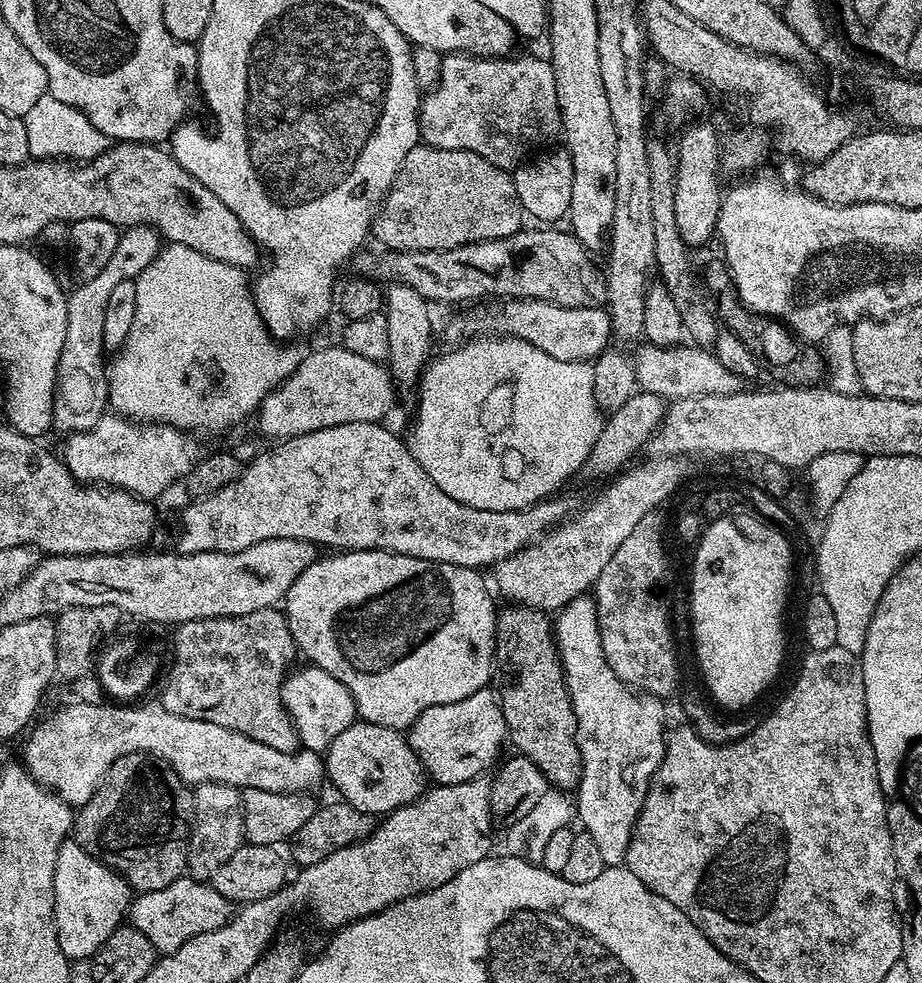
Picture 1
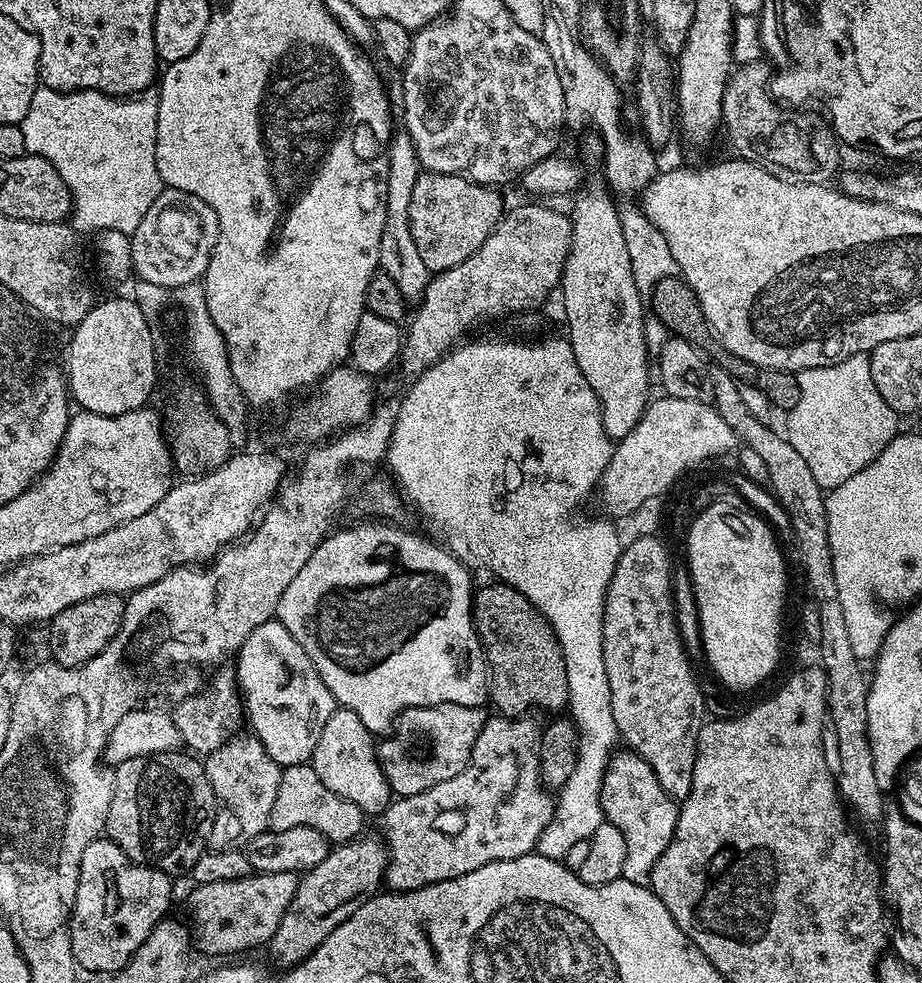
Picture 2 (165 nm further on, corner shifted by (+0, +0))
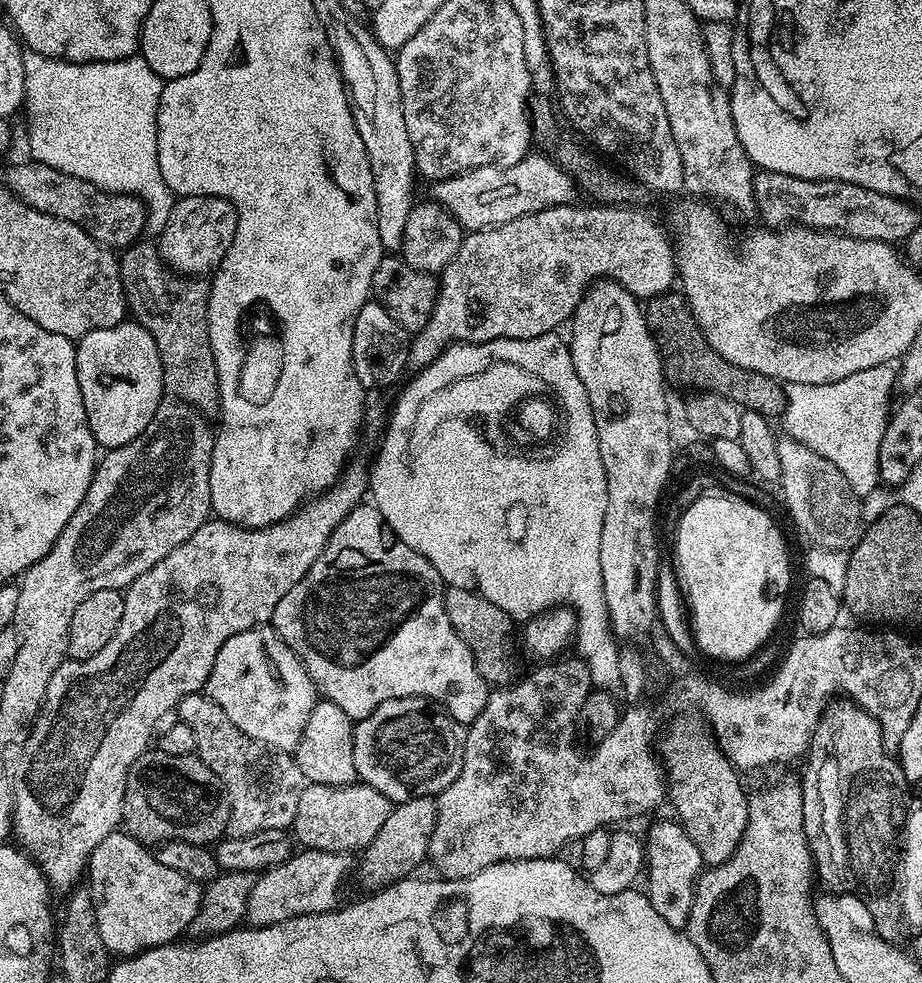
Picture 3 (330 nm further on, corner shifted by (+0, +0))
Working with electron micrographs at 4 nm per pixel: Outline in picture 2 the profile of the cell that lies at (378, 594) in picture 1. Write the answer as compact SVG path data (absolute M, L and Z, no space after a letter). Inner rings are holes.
M392 522L376 523L380 524L356 524L353 528L344 528L341 532L336 530L325 536L324 541L314 550L314 554L310 554L310 559L306 562L306 566L302 566L302 570L298 570L297 576L294 577L294 582L290 582L290 586L286 586L286 590L282 590L282 602L278 602L275 619L280 620L282 626L286 626L286 630L290 630L290 634L294 634L298 646L302 646L302 650L306 650L310 662L314 662L314 666L318 670L322 682L326 682L326 690L330 690L330 694L335 698L337 705L341 708L354 710L354 714L358 714L358 718L362 718L362 726L366 726L366 730L370 730L373 734L387 734L391 732L392 725L396 723L396 719L398 719L407 708L421 708L422 706L434 706L435 704L457 704L458 706L474 706L475 708L487 705L490 700L490 673L488 670L488 660L484 656L484 648L480 644L480 639L476 633L476 627L472 621L474 583L472 584L471 574L464 569L464 564L458 557L451 556L446 549L439 548L434 541L427 540L426 537L419 536L416 532L407 532L404 528L395 528Z

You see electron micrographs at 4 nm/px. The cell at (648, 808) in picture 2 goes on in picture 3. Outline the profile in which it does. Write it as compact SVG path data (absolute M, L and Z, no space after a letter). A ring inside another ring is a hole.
M675 819L660 820L646 835L646 895L650 906L658 910L658 915L670 922L670 926L687 929L692 903L696 897L696 881L705 867L698 846L690 842L690 834Z

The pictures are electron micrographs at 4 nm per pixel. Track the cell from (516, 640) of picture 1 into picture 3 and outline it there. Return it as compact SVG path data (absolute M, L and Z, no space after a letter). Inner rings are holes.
M448 588L444 593L444 601L450 626L454 626L462 642L466 642L470 654L474 654L478 674L482 674L489 686L507 686L513 683L512 635L515 632L517 635L518 628L509 612L494 606L494 602L489 602L487 598L482 598L482 594L461 588Z

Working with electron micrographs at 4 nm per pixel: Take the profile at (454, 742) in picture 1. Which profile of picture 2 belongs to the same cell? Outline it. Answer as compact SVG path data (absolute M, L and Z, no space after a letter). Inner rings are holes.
M435 704L421 708L407 708L391 732L379 741L378 755L380 765L388 779L388 785L397 797L422 794L422 790L430 790L430 786L438 786L438 782L446 782L446 778L454 778L454 774L462 774L464 767L472 760L474 742L478 742L478 734L482 734L482 726L486 719L483 707L458 706L457 704Z

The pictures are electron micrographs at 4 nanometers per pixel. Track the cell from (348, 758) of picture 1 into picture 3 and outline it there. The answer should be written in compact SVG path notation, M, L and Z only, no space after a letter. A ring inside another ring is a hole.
M317 699L314 710L310 710L310 718L306 718L306 730L302 730L302 738L294 749L296 765L302 770L305 781L310 784L326 786L346 786L357 783L354 770L354 722L342 710L342 706L334 706L334 702Z

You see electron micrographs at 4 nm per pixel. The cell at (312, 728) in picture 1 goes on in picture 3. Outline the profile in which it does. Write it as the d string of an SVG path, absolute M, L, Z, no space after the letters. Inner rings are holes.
M271 626L242 630L234 638L226 638L226 646L218 650L214 666L208 675L206 694L242 730L279 752L292 752L306 730L306 718L314 710L318 693L304 663L286 646L286 642Z

